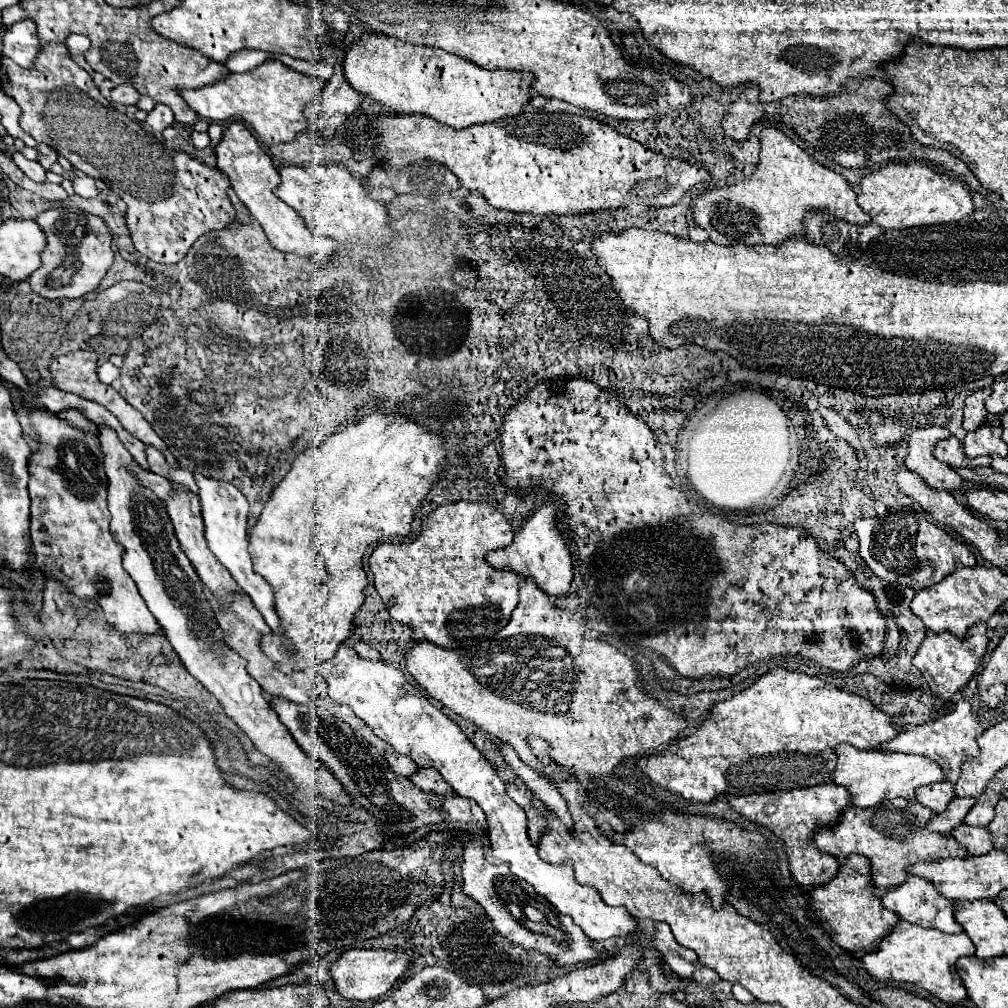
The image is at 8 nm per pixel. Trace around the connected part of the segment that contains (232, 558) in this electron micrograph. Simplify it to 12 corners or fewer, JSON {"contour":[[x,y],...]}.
{"contour":[[194,473],[204,537],[252,597],[280,627],[274,591],[248,553],[248,501],[230,483]]}

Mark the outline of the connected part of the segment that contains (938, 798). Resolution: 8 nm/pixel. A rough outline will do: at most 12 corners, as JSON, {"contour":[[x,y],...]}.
{"contour":[[952,783],[916,789],[916,801],[942,813],[954,799]]}

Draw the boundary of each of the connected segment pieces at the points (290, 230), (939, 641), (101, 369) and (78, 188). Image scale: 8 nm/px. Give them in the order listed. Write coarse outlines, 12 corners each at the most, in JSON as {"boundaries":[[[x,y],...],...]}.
{"boundaries":[[[242,123],[214,151],[276,251],[320,267],[338,243],[274,195],[280,173]],[[986,623],[928,633],[912,663],[950,699],[978,671]],[[107,361],[98,367],[102,383],[109,385],[120,376],[120,369]],[[88,175],[72,179],[74,193],[92,199],[98,195],[94,179]]]}

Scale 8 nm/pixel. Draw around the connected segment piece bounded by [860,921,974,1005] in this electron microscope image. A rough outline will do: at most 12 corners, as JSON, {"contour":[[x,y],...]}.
{"contour":[[900,921],[862,965],[878,983],[910,983],[944,1003],[966,989],[956,959],[968,935]]}

